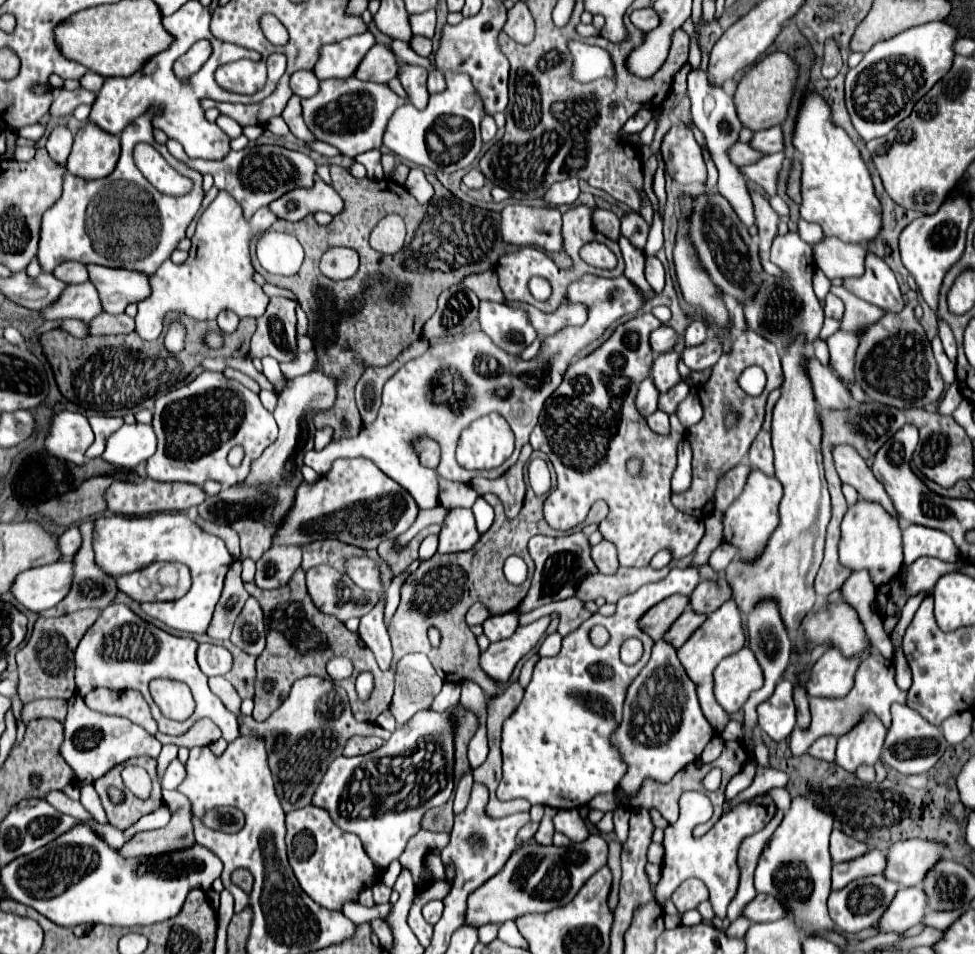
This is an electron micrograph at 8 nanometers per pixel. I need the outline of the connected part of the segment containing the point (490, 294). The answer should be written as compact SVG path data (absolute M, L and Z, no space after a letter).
M494 269L484 271L480 275L470 275L464 285L468 285L476 295L480 295L482 301L502 301L504 295L498 287L498 277L494 273Z

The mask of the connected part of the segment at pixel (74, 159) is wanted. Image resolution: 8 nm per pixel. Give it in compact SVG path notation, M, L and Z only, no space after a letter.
M84 125L72 145L66 169L86 181L104 179L110 175L120 157L120 137L114 137L96 125Z

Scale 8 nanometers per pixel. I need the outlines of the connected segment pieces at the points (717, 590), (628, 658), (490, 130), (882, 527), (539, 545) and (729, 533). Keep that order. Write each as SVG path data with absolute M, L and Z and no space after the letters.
M720 573L716 581L706 581L706 579L700 581L690 597L690 603L694 611L708 615L714 613L718 607L722 607L722 603L726 603L728 599L732 599L732 591L730 585L726 583L726 575Z
M634 637L632 639L626 639L626 643L622 643L620 655L622 655L622 661L626 665L638 663L638 659L642 657L642 641L640 639L634 639Z
M486 115L484 119L482 119L482 141L484 143L488 143L494 135L496 135L496 123L494 123L494 119L490 117L490 115Z
M858 499L858 503L848 509L842 521L840 561L852 571L868 569L876 587L888 583L892 577L896 577L896 573L900 573L904 563L900 519L890 515L880 503L868 503L866 499Z
M572 533L568 537L542 537L536 535L530 539L528 543L530 555L536 563L536 571L534 571L534 579L532 579L532 587L528 591L528 595L524 597L524 601L520 603L520 611L528 613L536 607L542 607L546 603L552 601L562 601L568 597L574 597L578 583L584 579L584 575L594 575L598 573L598 567L594 565L592 557L590 557L590 541L584 533Z
M752 471L752 483L748 483L744 493L748 495L746 499L750 499L750 503L746 501L746 505L732 505L732 519L724 527L724 541L736 545L744 559L754 559L764 549L766 539L774 527L778 527L778 503L782 499L782 485L776 477L768 477L762 471Z

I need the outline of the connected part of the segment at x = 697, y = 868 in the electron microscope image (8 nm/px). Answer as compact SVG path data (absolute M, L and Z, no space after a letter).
M688 791L680 797L680 814L676 823L666 827L664 835L664 863L662 863L662 877L656 883L654 895L660 909L664 909L664 901L672 897L672 893L690 877L704 881L710 891L710 903L720 919L726 919L726 909L730 901L738 893L740 883L740 867L738 867L738 851L746 837L762 831L766 823L774 817L776 805L768 795L756 797L738 805L736 809L724 813L720 821L702 837L694 837L693 829L698 823L704 823L712 817L712 803L704 793Z

